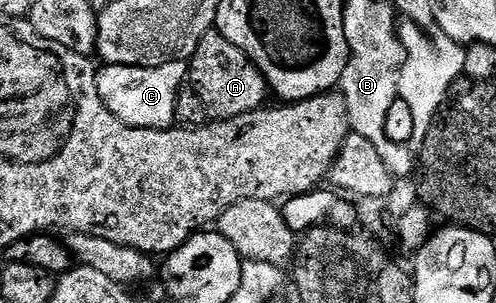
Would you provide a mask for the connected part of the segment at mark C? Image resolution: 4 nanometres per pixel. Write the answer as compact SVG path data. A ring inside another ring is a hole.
M187 62L164 63L160 67L145 69L144 67L132 67L131 65L106 65L97 70L98 90L100 99L126 125L134 129L169 129L174 125L174 112L176 111L176 95L187 84Z

